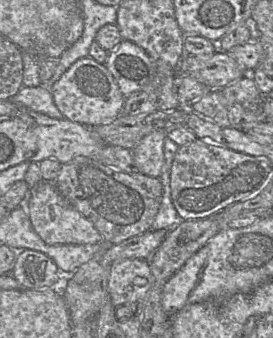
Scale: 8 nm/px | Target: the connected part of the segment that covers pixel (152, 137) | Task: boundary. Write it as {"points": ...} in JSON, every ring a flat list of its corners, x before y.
{"points":[[154,131,143,137,133,148,132,155,137,170,150,177,160,177,164,157,164,141,167,135,162,131]]}

